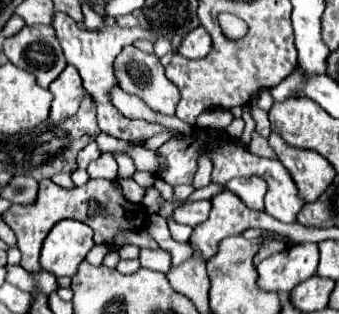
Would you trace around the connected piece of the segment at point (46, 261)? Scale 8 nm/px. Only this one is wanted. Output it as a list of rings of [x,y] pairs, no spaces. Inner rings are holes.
[[[74,219],[58,221],[42,243],[40,265],[52,275],[72,277],[94,245],[92,229],[86,223]]]

